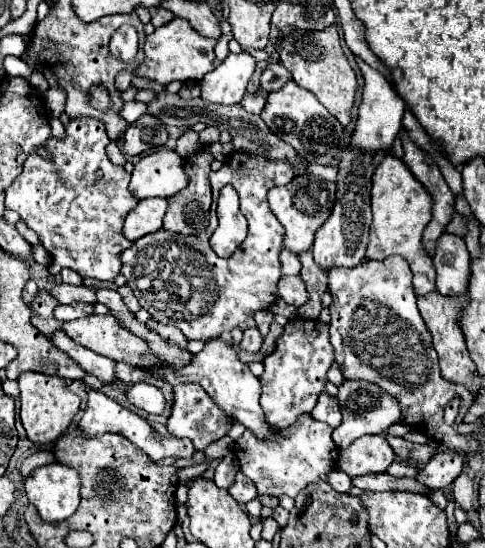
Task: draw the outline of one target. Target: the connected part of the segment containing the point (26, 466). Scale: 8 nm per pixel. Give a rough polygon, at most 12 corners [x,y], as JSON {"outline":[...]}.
{"outline":[[51,450],[35,452],[23,462],[21,476],[27,478],[37,466],[55,460]]}

